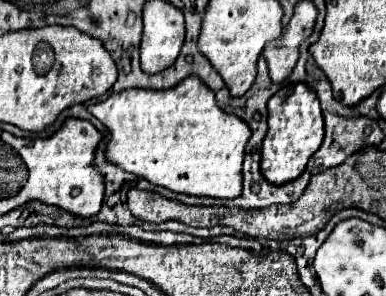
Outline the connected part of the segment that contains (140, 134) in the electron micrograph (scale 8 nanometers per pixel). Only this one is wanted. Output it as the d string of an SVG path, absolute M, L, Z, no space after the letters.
M190 75L170 89L128 89L112 93L106 101L92 103L88 111L108 129L108 163L114 163L124 171L130 171L154 185L166 187L176 193L206 195L218 199L234 199L240 195L244 147L252 131L240 117L226 113L218 107L214 91L206 87L200 79L196 79L196 75Z

